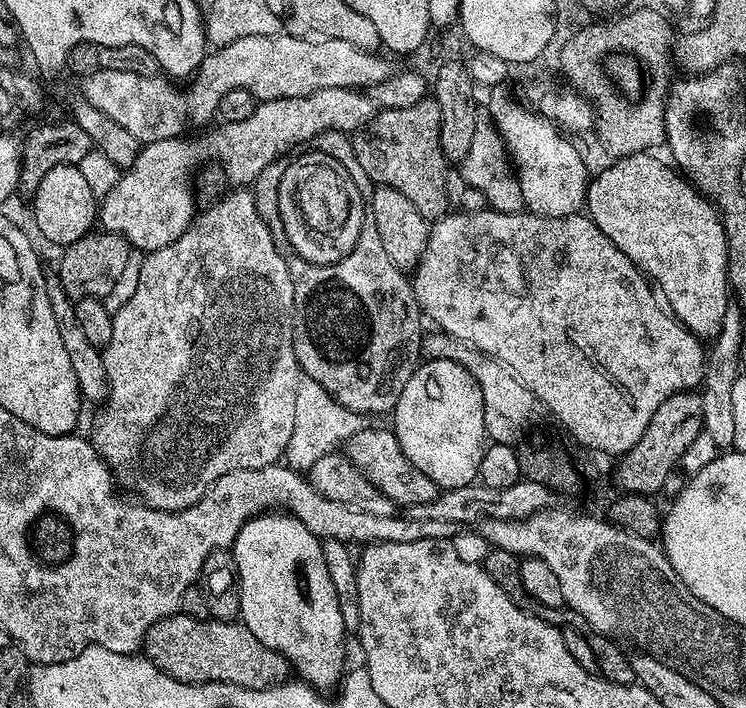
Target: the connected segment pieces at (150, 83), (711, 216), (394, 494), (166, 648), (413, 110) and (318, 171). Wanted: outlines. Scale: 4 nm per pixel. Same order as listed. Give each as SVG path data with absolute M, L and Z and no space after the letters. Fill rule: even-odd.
M251 36L238 38L238 42L230 42L225 48L209 51L200 67L191 77L189 88L175 88L173 81L159 75L143 76L142 74L127 72L126 70L106 70L101 68L94 74L83 77L79 81L79 91L90 102L90 106L98 106L102 114L114 118L118 126L130 130L134 138L140 140L141 145L162 142L166 138L185 135L192 123L204 124L211 116L215 117L220 111L222 98L230 94L230 90L250 90L257 101L277 100L278 98L302 98L306 94L314 94L318 90L331 88L361 89L382 81L390 74L390 67L382 57L376 56L375 51L355 48L350 42L341 40L321 40L319 38L305 38L303 36Z
M656 154L621 156L611 162L588 181L586 214L632 265L654 282L663 303L689 332L701 338L716 337L730 303L728 239L721 213L700 189L693 188L671 163L663 164Z
M391 427L359 428L354 435L344 441L342 452L372 485L382 490L382 494L386 494L386 498L390 498L398 506L407 509L410 506L418 506L422 502L434 502L438 494L436 483L426 478L426 474L422 474L422 470L418 470L418 466L414 466L410 458L406 458L396 433Z
M183 614L167 616L150 626L144 635L142 652L154 666L187 684L226 682L262 690L285 683L290 676L290 665L283 654L262 646L242 622L199 620Z
M425 98L419 100L414 106L406 106L402 108L385 108L384 122L388 122L386 132L378 134L378 140L370 140L370 129L365 126L355 133L355 140L368 140L368 144L372 142L372 150L368 148L368 166L366 166L366 174L375 181L377 185L385 188L393 188L402 194L406 194L406 198L410 198L410 202L414 202L414 206L418 206L418 210L429 221L435 222L442 216L449 215L448 208L448 168L449 165L444 159L444 151L440 149L440 107L435 98ZM404 140L408 143L408 156L412 160L400 160L404 156Z
M310 148L285 165L282 178L279 179L278 204L287 240L294 251L312 265L332 265L344 260L357 244L368 215L366 201L359 194L357 184L345 170L343 162L317 148Z

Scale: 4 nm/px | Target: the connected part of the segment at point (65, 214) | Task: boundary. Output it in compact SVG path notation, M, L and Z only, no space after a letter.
M75 164L54 166L46 178L38 182L38 190L31 197L32 216L36 219L36 228L52 244L67 246L78 242L78 238L93 231L98 220L98 197L90 188L82 170Z

